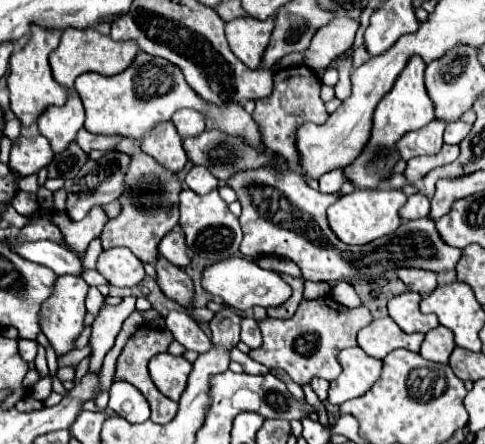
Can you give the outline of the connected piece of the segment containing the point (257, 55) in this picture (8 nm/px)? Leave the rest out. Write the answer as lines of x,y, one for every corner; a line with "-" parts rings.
238,17
226,23
226,39
230,43
232,53
250,69
258,69
262,63
262,55
268,47
270,33
274,29
274,19
254,19
254,17

